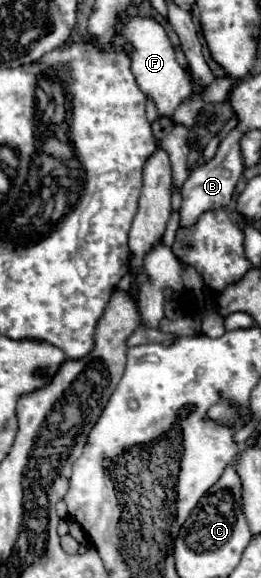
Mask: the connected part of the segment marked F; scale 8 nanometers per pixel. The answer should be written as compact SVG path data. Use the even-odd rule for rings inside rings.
M135 16L131 20L125 22L123 26L123 32L119 36L119 40L115 44L125 44L125 42L131 42L135 52L129 54L131 60L133 60L133 74L137 78L137 84L139 88L143 90L143 94L147 94L149 98L153 98L157 110L161 116L173 116L173 110L177 108L177 104L181 100L185 100L189 96L189 92L195 88L189 74L177 64L175 60L175 50L163 30L161 24L157 24L153 18L149 16Z

